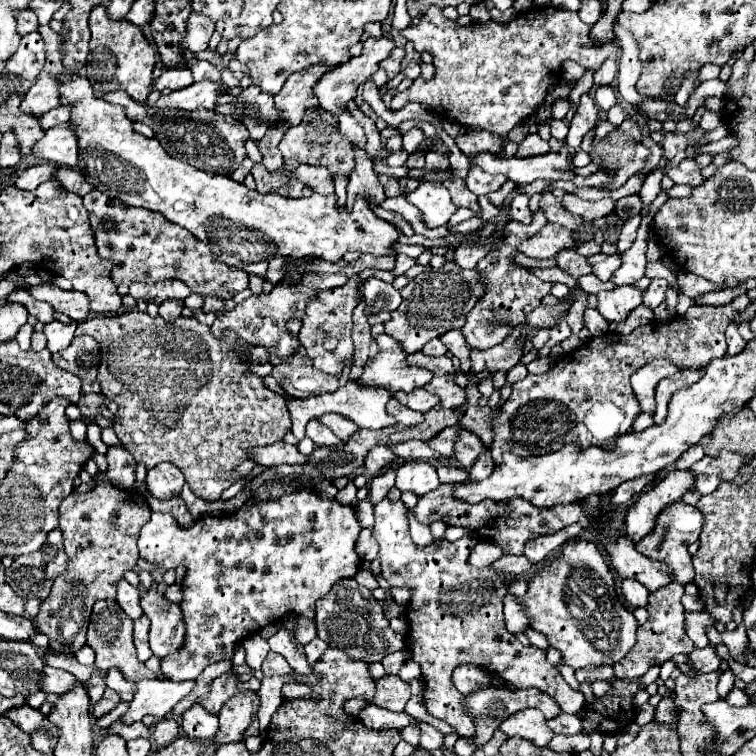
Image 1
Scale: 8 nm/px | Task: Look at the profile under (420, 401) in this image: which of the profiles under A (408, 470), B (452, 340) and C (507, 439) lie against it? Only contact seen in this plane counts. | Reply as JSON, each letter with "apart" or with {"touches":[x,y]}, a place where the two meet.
{"A":"apart","B":"apart","C":"apart"}

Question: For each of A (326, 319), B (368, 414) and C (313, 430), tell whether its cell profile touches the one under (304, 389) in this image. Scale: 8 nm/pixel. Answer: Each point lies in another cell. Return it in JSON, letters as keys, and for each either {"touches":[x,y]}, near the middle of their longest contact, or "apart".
{"A":{"touches":[320,368]},"B":{"touches":[312,395]},"C":"apart"}

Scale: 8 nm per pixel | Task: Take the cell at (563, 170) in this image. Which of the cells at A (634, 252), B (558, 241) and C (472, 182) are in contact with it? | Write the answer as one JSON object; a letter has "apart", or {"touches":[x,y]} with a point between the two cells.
{"A":"apart","B":"apart","C":{"touches":[488,171]}}

